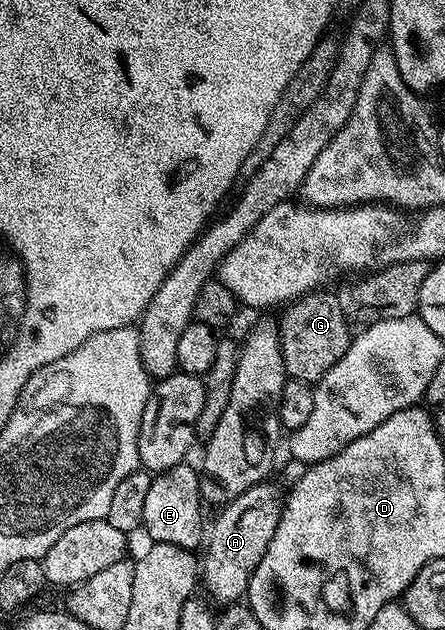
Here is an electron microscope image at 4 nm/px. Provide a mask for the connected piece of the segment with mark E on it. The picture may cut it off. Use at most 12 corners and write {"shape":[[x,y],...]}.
{"shape":[[188,461],[154,474],[143,503],[150,543],[196,551],[201,474]]}

